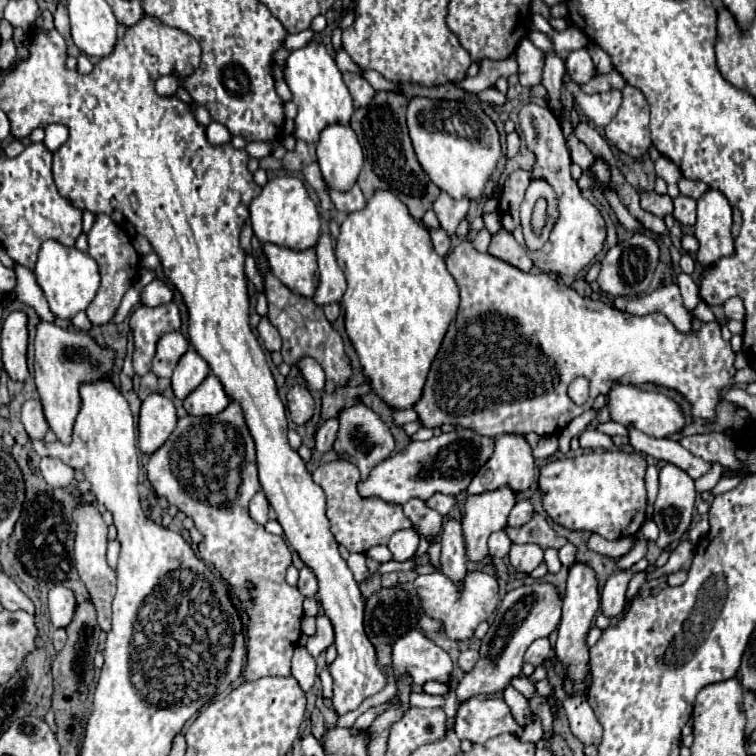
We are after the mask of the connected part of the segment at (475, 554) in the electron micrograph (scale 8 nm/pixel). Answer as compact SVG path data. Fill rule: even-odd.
M508 487L480 495L468 495L462 517L466 555L470 561L488 557L488 537L492 531L506 527L510 509L516 503L516 493Z

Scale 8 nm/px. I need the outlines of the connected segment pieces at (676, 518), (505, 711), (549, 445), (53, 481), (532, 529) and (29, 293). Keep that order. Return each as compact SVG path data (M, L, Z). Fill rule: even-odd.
M666 463L660 469L660 491L654 503L654 521L660 529L660 537L656 541L656 545L660 549L668 549L674 547L676 543L680 543L686 537L686 531L690 527L692 521L692 513L694 513L694 499L696 499L696 489L694 489L694 479L682 471L680 467Z
M472 697L460 705L454 731L458 739L484 743L500 733L522 735L522 727L514 721L508 705L500 699Z
M546 435L546 437L542 437L540 439L540 443L538 443L538 447L534 449L534 457L550 457L550 455L554 455L558 451L558 439L554 437L554 435Z
M44 457L40 461L40 471L50 487L70 487L74 481L74 469L56 457Z
M538 513L526 525L522 525L518 529L506 527L506 533L512 543L536 543L542 549L548 549L548 547L560 549L562 545L568 543L564 537L556 535L554 529L548 525L548 521Z
M14 265L14 271L16 271L16 287L14 287L14 295L18 301L34 307L34 311L40 315L40 319L44 321L54 321L56 317L50 313L48 309L48 303L44 299L44 293L42 289L38 287L36 279L34 279L34 273L22 265Z

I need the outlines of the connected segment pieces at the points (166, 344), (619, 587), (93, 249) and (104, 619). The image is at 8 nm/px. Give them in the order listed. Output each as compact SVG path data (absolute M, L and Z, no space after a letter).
M180 331L164 333L156 345L156 355L152 359L152 373L158 377L172 377L178 359L188 351L188 339Z
M642 558L642 561L638 561L630 569L610 575L610 579L606 581L606 585L602 589L602 597L600 597L600 609L606 617L618 617L622 613L624 599L626 599L626 587L630 583L630 579L634 577L634 573L644 571L648 566L647 559Z
M96 215L96 221L88 233L88 251L86 251L96 263L98 263L98 271L100 271L100 289L96 293L96 297L92 299L92 303L86 309L88 319L94 325L106 325L112 315L116 313L124 293L130 289L132 281L138 275L138 253L134 251L130 237L126 235L126 231L122 227L118 227L110 215Z
M78 501L74 507L74 523L76 523L76 543L74 543L74 555L76 555L76 567L78 567L78 575L84 581L96 611L98 611L98 625L102 627L102 631L110 631L110 605L116 593L116 571L106 563L106 535L108 535L108 527L102 521L100 511L96 509L96 505L92 503L84 503Z

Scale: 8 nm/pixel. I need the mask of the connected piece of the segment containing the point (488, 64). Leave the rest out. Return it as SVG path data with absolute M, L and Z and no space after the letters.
M510 57L510 59L504 59L504 61L484 59L482 65L480 65L480 73L476 77L468 77L466 81L454 83L454 85L464 89L464 91L470 91L470 93L480 93L480 91L492 87L498 77L510 77L510 75L516 75L516 73L518 73L516 57Z

